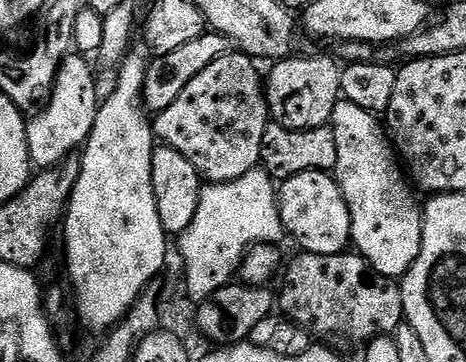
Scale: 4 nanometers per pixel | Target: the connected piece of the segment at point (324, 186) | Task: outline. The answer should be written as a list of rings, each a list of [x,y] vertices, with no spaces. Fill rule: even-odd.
[[[312,170],[284,179],[279,186],[277,207],[286,235],[290,239],[293,237],[304,253],[346,253],[352,236],[351,212],[332,173]]]

